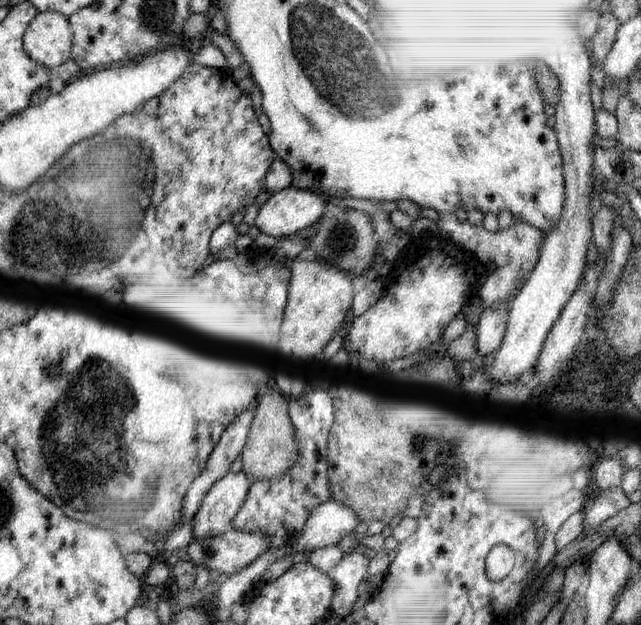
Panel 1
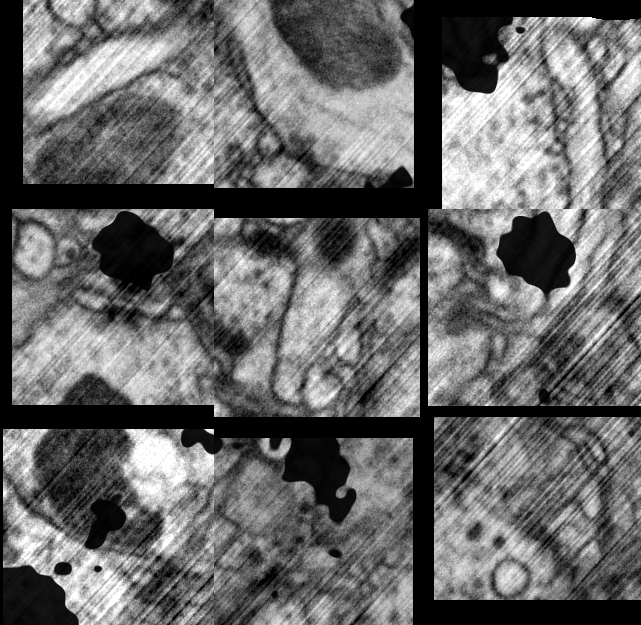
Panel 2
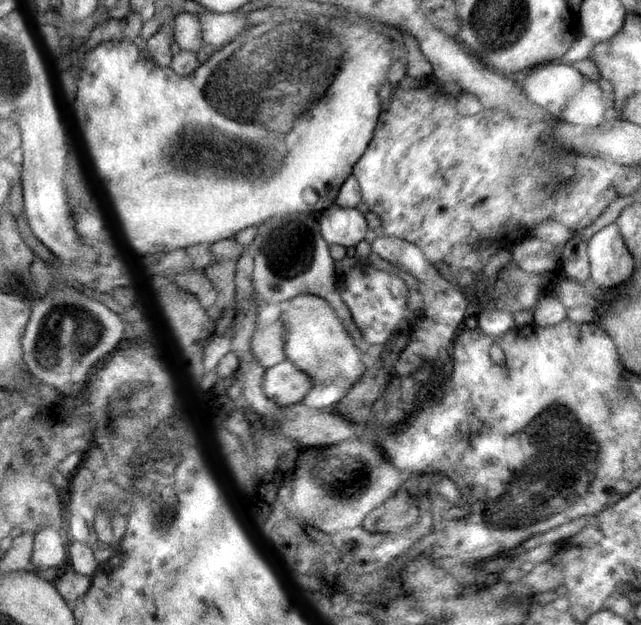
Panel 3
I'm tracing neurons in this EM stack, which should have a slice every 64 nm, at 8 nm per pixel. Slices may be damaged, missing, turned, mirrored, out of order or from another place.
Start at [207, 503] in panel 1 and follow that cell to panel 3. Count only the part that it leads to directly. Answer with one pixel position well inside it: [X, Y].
[397, 513]

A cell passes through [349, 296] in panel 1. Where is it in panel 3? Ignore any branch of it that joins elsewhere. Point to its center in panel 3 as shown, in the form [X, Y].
[321, 343]

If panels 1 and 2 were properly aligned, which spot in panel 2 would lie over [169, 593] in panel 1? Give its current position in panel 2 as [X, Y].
[177, 609]

